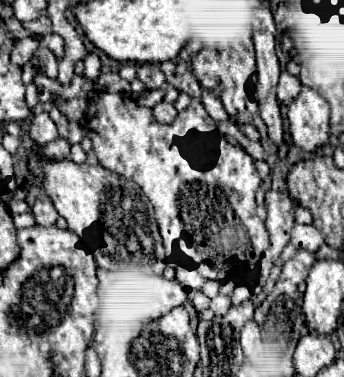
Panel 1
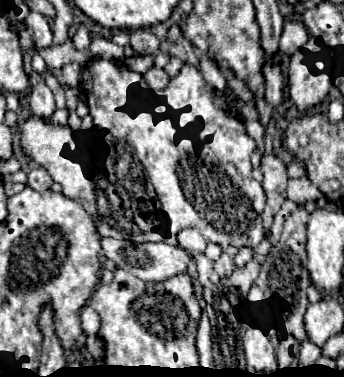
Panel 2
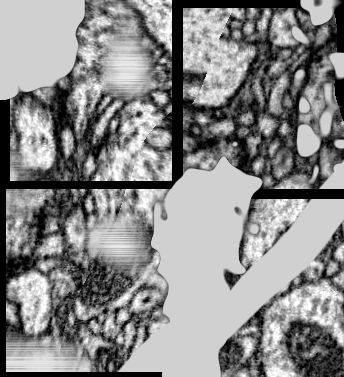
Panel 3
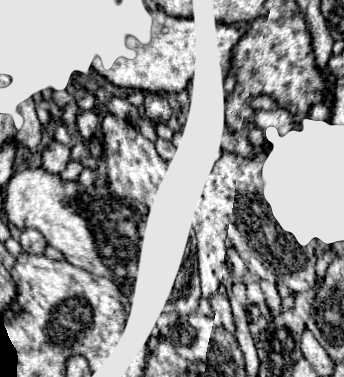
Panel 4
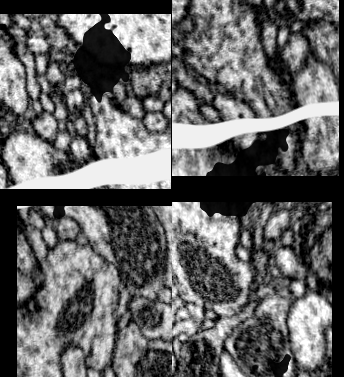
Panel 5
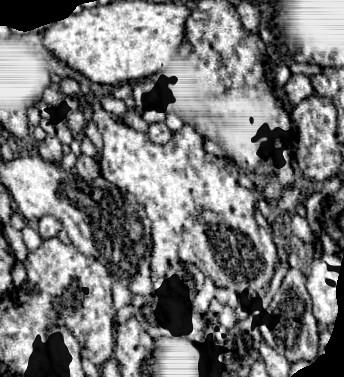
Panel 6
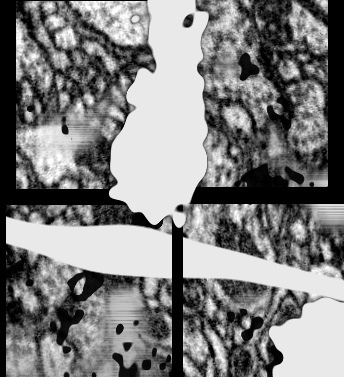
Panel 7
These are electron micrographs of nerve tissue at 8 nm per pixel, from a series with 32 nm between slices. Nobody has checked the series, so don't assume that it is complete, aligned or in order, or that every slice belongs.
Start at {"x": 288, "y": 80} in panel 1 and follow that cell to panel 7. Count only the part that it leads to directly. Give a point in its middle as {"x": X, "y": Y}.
{"x": 291, "y": 70}

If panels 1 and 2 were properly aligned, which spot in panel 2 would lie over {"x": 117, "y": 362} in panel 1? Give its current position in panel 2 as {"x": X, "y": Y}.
{"x": 117, "y": 316}

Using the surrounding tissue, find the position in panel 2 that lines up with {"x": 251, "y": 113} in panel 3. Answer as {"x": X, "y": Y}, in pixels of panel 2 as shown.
{"x": 72, "y": 39}

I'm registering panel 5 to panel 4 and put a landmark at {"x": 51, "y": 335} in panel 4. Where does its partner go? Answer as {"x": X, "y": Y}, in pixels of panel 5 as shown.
{"x": 55, "y": 333}

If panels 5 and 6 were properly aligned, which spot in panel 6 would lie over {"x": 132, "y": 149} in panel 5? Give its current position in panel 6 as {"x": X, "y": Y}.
{"x": 138, "y": 161}

